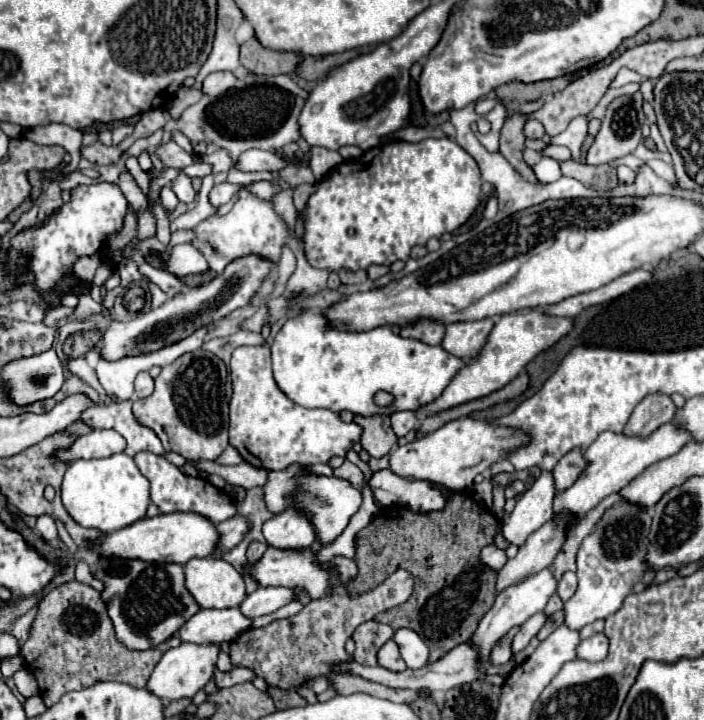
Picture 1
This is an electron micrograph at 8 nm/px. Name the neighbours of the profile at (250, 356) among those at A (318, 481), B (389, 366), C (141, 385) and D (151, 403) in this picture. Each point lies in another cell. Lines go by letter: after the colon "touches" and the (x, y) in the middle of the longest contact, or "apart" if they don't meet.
A: touches (287, 466)
B: touches (288, 396)
C: apart
D: touches (228, 423)

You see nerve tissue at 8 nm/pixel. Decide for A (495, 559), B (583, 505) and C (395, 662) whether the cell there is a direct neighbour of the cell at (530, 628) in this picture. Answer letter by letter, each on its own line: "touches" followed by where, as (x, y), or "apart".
A: apart
B: apart
C: apart

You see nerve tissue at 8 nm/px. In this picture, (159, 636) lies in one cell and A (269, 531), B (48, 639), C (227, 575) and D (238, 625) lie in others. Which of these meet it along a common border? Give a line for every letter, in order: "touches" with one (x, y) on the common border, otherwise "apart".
A: apart
B: touches (115, 632)
C: touches (188, 589)
D: touches (187, 620)

